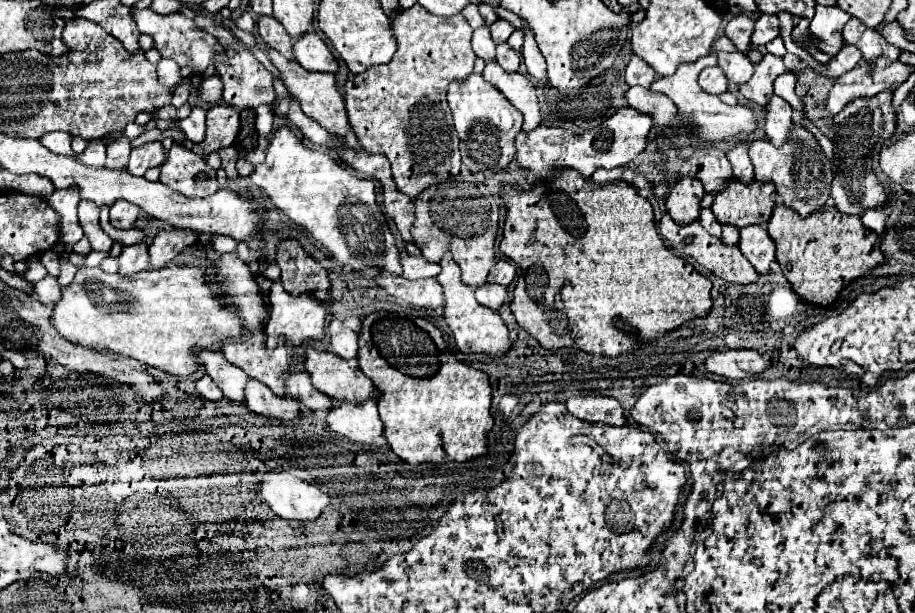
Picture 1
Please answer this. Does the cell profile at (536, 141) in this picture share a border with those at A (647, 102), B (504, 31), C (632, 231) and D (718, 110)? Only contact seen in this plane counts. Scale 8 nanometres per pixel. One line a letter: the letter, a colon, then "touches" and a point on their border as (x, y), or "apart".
A: touches (643, 112)
B: apart
C: touches (564, 168)
D: apart

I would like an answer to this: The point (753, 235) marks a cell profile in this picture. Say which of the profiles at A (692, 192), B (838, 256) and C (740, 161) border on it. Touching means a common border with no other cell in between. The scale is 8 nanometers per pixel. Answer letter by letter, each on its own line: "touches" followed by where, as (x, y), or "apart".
A: apart
B: touches (772, 241)
C: apart

